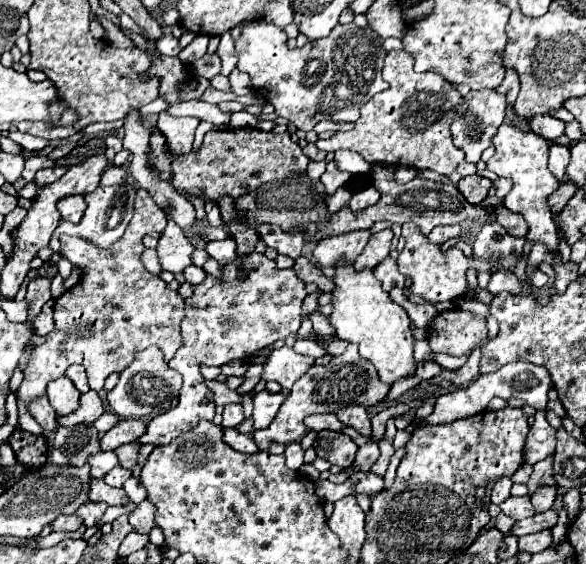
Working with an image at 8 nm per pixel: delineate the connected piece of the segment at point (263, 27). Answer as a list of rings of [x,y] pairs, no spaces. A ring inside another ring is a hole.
[[[256,20],[242,26],[240,38],[236,40],[236,56],[238,56],[238,68],[250,76],[256,94],[262,96],[266,102],[274,104],[276,116],[286,118],[298,130],[310,132],[320,120],[356,122],[362,104],[366,104],[374,94],[388,88],[388,84],[382,80],[382,68],[386,58],[386,50],[382,48],[382,42],[384,38],[380,38],[370,26],[358,28],[354,22],[350,22],[350,24],[334,26],[330,36],[326,38],[312,40],[302,48],[288,48],[286,34],[282,28],[274,24],[266,24],[264,20]],[[328,88],[332,88],[330,98],[326,94]]]

